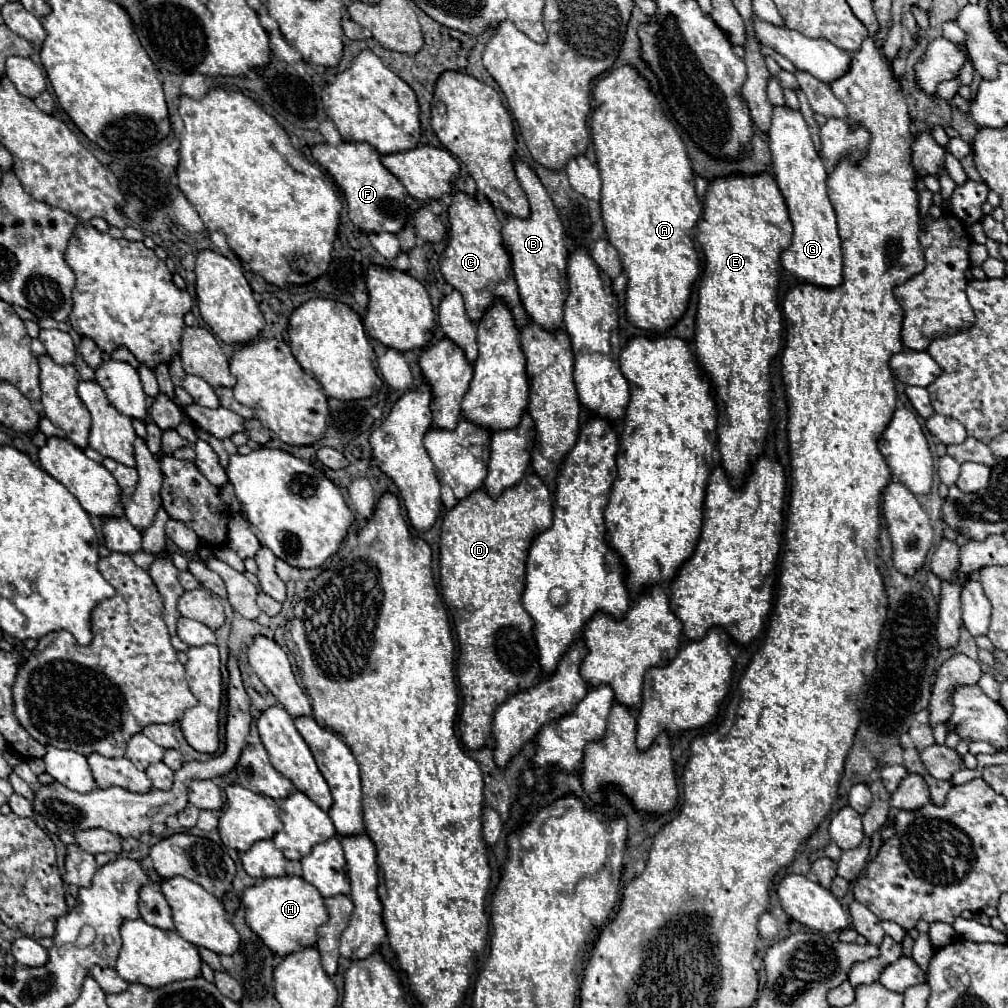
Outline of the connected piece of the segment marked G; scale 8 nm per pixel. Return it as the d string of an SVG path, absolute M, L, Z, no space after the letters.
M775 107L773 123L767 135L773 177L785 199L789 219L793 223L793 239L781 255L781 267L799 283L827 289L837 287L843 281L841 241L837 235L835 211L827 197L827 171L823 159L813 147L807 123L799 111L793 111L789 107Z

